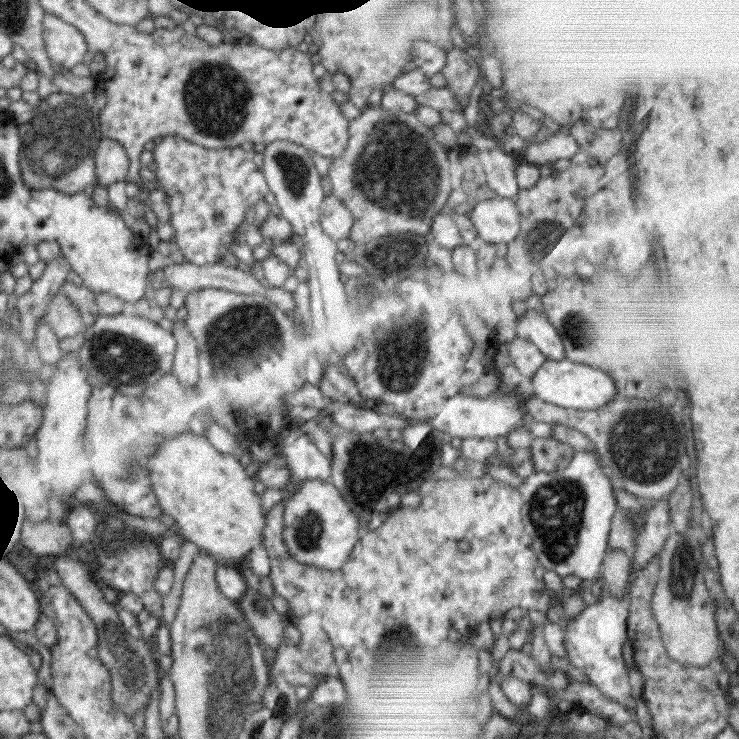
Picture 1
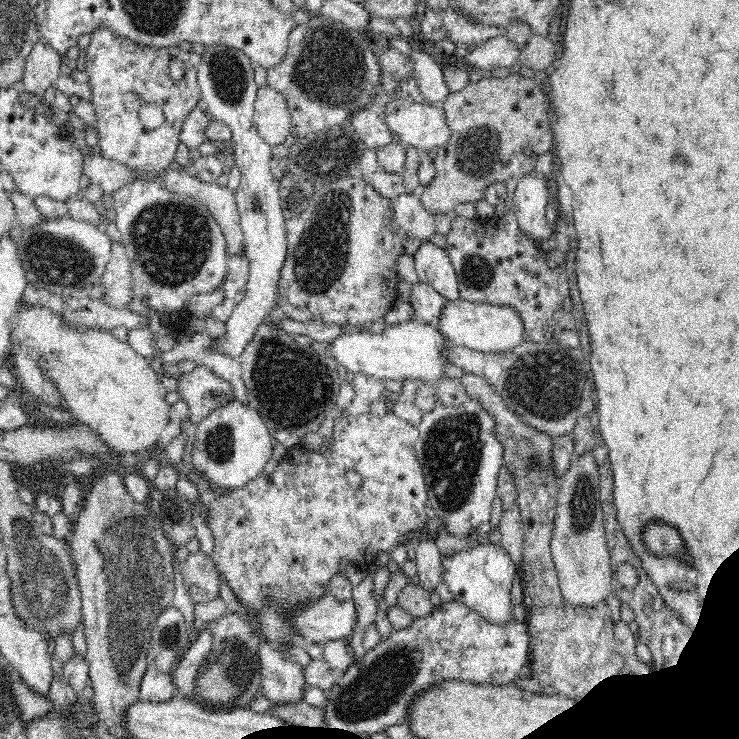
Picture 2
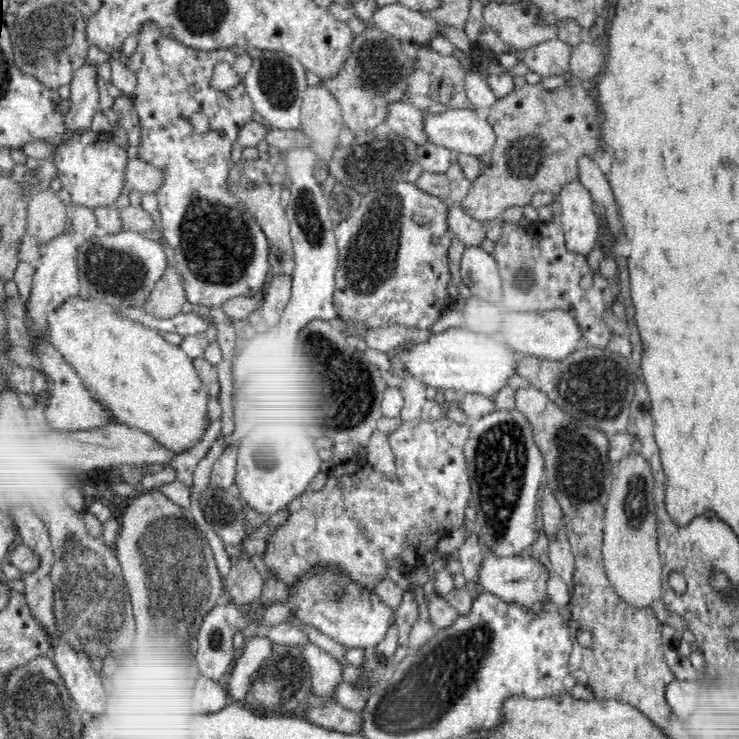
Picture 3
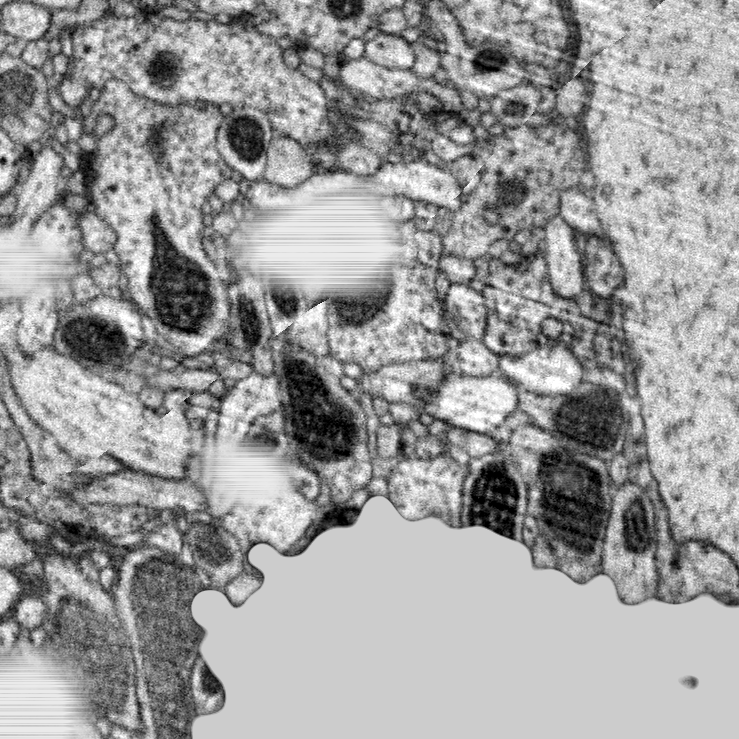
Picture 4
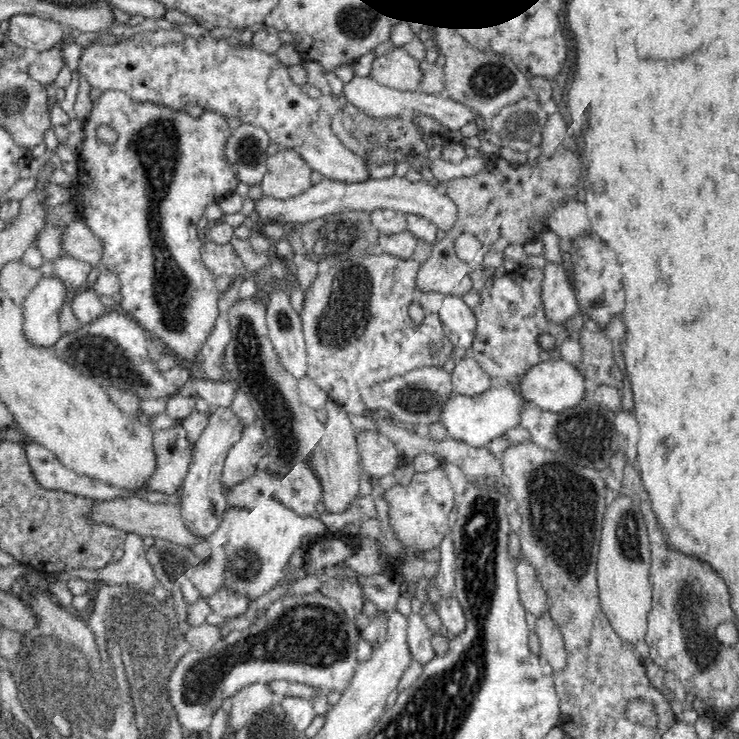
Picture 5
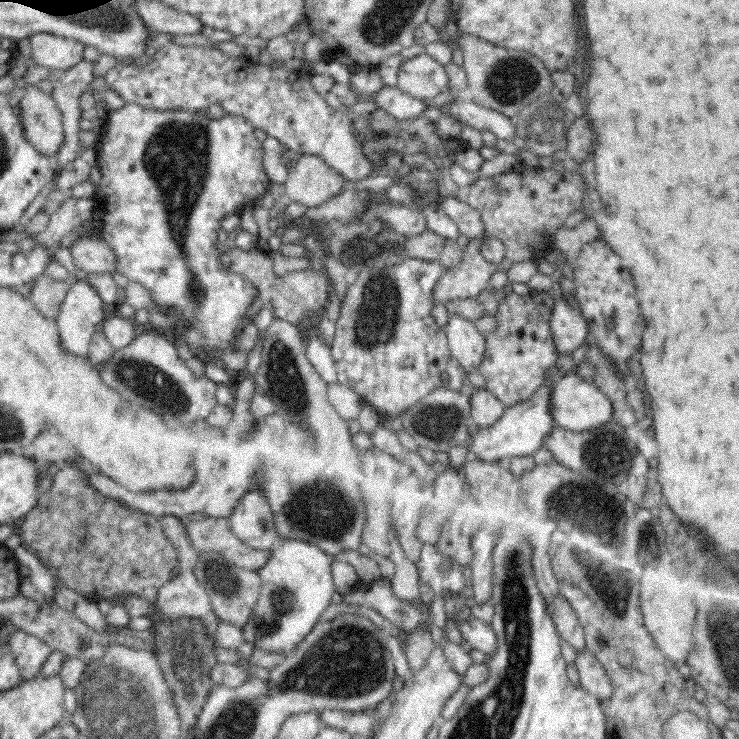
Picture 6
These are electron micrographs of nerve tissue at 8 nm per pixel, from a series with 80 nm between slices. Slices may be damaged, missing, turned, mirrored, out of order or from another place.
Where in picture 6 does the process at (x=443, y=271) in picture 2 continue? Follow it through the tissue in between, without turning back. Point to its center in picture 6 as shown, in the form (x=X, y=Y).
(x=467, y=343)

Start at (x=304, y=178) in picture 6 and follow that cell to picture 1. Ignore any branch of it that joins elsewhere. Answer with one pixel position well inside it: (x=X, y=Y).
(x=335, y=221)

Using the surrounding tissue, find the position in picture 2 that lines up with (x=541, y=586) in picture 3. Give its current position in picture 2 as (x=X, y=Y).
(x=494, y=579)

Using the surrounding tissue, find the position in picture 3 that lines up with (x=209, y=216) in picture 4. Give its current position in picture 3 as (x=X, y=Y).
(x=243, y=159)

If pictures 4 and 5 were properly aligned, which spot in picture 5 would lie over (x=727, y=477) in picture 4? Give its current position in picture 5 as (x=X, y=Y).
(x=716, y=496)

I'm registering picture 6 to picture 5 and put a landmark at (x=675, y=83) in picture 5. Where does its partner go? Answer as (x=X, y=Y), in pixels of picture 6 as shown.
(x=677, y=99)

